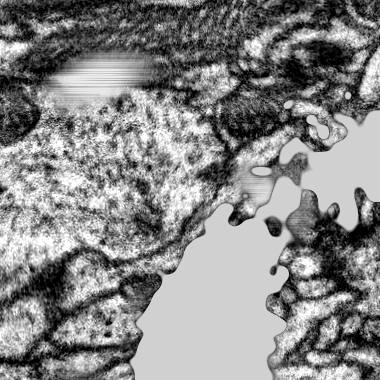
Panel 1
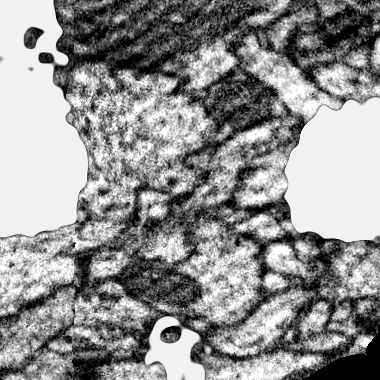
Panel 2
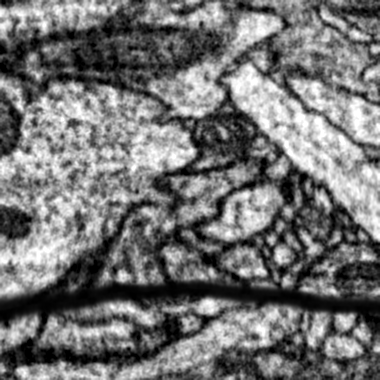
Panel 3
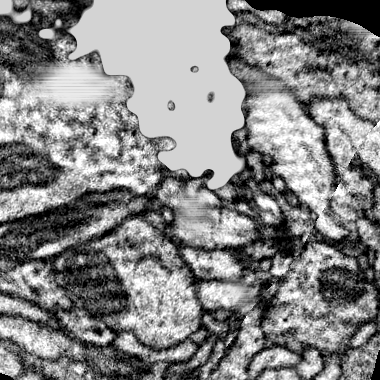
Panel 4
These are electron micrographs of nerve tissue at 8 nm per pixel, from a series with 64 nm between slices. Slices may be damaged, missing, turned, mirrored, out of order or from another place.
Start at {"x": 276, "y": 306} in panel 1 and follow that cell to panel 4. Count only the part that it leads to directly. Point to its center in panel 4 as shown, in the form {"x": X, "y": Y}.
{"x": 134, "y": 280}

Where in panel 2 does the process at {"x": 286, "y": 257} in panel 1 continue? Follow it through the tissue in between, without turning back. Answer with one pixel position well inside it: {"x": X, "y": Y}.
{"x": 261, "y": 226}

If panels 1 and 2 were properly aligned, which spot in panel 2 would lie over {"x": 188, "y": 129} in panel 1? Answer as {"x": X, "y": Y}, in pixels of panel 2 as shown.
{"x": 180, "y": 116}

